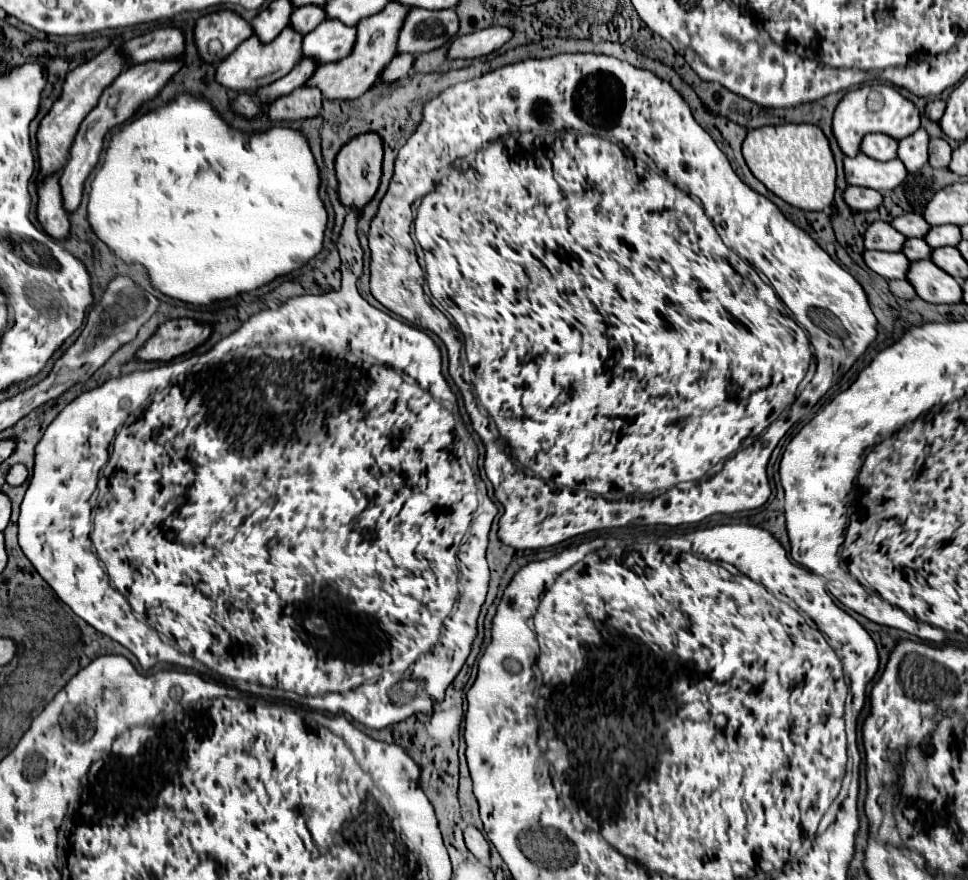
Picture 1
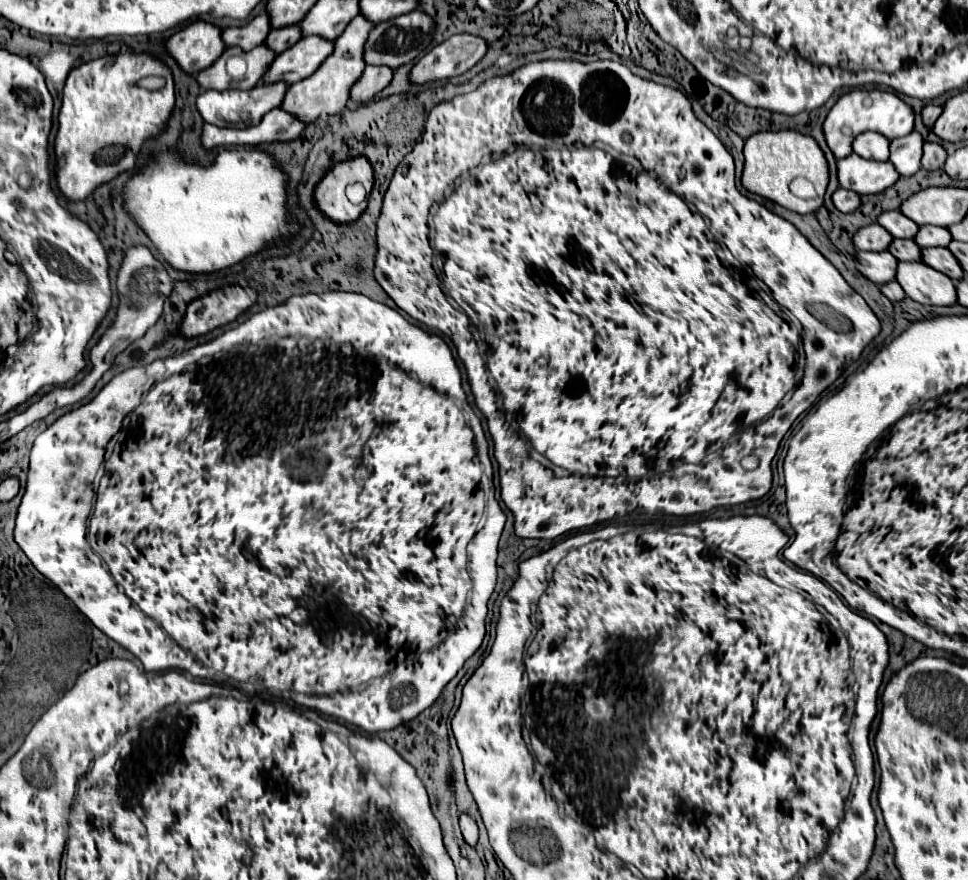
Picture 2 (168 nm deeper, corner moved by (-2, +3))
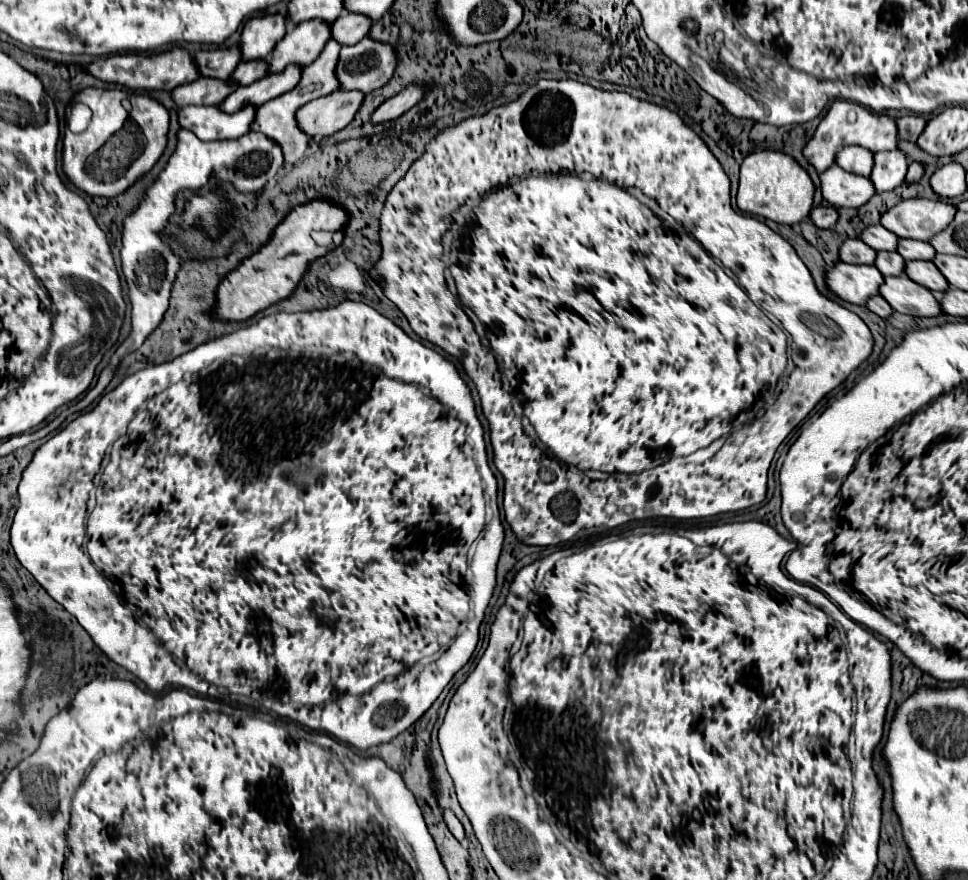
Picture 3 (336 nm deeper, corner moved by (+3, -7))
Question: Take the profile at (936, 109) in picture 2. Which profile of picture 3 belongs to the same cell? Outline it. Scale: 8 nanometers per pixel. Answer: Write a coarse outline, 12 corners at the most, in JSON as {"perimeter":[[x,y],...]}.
{"perimeter":[[920,115],[900,117],[898,139],[916,141],[926,121]]}

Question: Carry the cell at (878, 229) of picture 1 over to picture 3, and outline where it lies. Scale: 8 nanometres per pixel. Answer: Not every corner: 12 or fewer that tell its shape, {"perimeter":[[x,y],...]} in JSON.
{"perimeter":[[846,239],[840,247],[840,261],[872,265],[876,251],[860,239]]}

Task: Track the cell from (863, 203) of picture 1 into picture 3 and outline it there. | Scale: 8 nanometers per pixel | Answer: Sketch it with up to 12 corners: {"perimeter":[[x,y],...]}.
{"perimeter":[[834,207],[810,211],[810,221],[818,229],[830,229],[836,223]]}

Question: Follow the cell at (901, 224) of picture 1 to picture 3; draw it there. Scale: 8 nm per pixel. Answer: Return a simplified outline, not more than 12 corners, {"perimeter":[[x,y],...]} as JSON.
{"perimeter":[[872,225],[860,239],[874,251],[896,251],[898,237]]}

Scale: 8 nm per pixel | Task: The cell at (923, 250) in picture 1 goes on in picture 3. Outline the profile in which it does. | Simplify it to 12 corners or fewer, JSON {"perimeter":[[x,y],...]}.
{"perimeter":[[892,251],[876,255],[876,269],[886,275],[904,275],[904,259]]}

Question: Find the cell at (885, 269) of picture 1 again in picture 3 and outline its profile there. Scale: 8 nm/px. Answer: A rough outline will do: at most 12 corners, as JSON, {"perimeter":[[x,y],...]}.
{"perimeter":[[836,263],[828,291],[852,305],[876,295],[874,265]]}

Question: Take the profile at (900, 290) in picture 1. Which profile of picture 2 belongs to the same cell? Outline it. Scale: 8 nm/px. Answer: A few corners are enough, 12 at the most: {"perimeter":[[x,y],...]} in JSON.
{"perimeter":[[897,281],[881,285],[881,291],[893,303],[905,299]]}

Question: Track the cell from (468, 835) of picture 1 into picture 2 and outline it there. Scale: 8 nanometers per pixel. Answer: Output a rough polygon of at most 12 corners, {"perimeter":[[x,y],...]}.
{"perimeter":[[469,815],[459,817],[465,841],[475,847],[479,841],[477,823]]}

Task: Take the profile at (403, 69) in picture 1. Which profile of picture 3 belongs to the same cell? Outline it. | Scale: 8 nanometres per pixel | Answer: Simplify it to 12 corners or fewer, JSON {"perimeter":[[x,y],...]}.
{"perimeter":[[334,91],[296,111],[308,137],[330,137],[352,121],[364,95]]}

